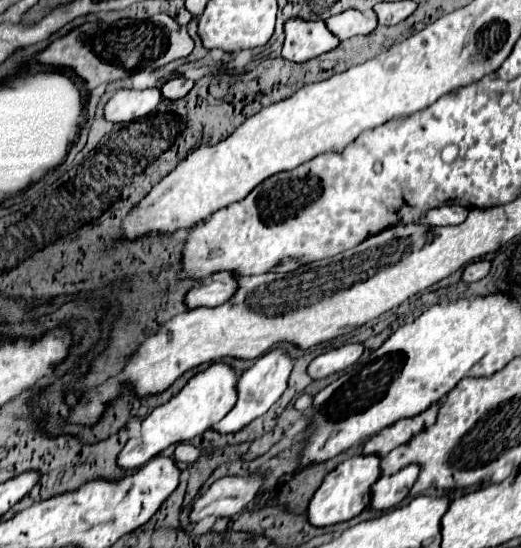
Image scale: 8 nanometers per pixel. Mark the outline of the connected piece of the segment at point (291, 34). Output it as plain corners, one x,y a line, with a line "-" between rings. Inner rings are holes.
289,18
285,22
285,44
281,56
293,62
305,62
329,52
337,44
339,38
327,30
323,20

